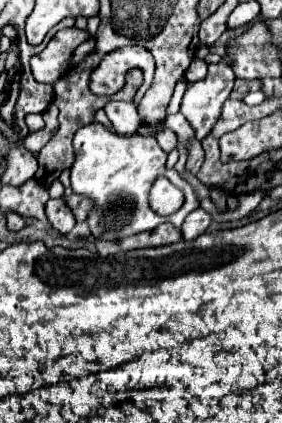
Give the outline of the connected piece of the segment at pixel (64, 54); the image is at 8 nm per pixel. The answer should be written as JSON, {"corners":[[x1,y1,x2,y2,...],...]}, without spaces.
{"corners":[[78,28,60,30,48,42,44,52,40,52,38,56,34,56,30,60,36,82,54,84,54,82,58,82,58,78,68,74,68,70,74,68,72,54,84,40,88,40,88,32,82,32]]}

